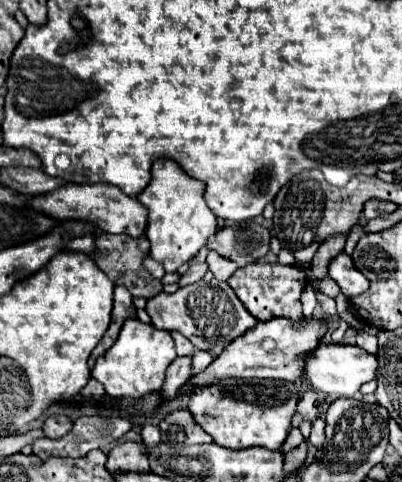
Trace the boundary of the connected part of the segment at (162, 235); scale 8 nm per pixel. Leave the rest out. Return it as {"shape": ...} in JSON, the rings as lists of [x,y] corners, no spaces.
{"shape":[[[160,158],[152,164],[152,180],[138,194],[138,200],[148,208],[148,228],[146,238],[150,240],[150,258],[164,264],[166,272],[176,272],[184,262],[188,262],[206,240],[216,232],[216,216],[204,200],[204,182],[198,182],[170,158]]]}

